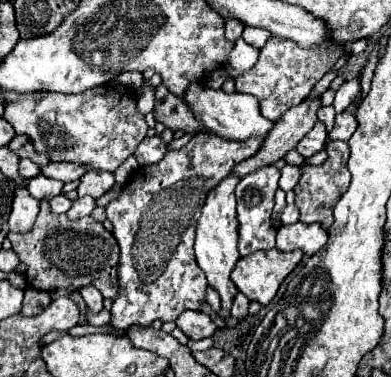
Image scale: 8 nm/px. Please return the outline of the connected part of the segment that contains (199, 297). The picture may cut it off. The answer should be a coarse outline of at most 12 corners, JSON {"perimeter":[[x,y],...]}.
{"perimeter":[[192,136],[106,206],[110,326],[206,302],[194,224],[266,136]]}

